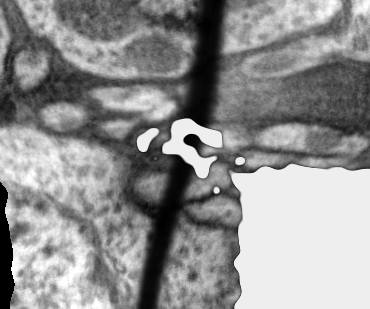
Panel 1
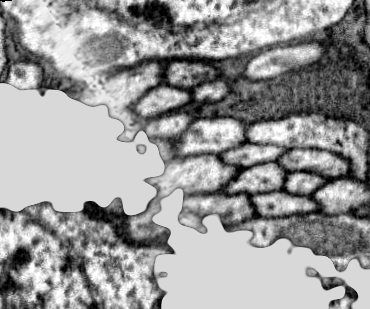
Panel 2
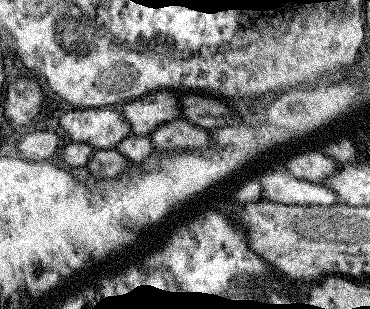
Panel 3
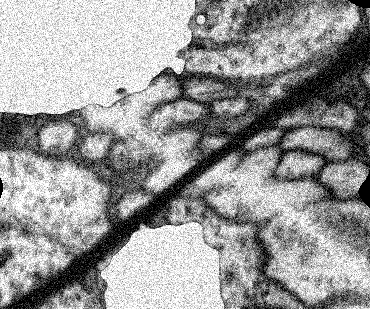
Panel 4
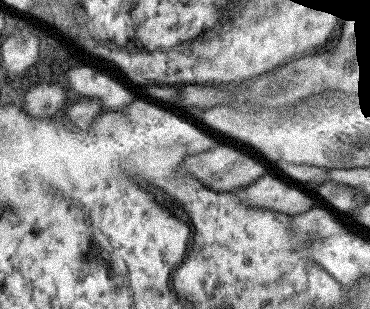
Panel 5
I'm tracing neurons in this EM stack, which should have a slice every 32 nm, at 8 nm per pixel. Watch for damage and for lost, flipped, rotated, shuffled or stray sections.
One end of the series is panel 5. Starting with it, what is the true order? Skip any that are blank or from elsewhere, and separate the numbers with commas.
5, 1, 4, 3, 2

